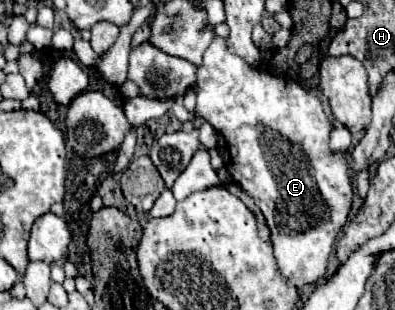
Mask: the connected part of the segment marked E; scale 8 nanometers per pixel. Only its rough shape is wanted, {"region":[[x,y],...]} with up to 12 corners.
{"region":[[215,36],[195,114],[289,286],[325,278],[349,154],[321,98]]}

